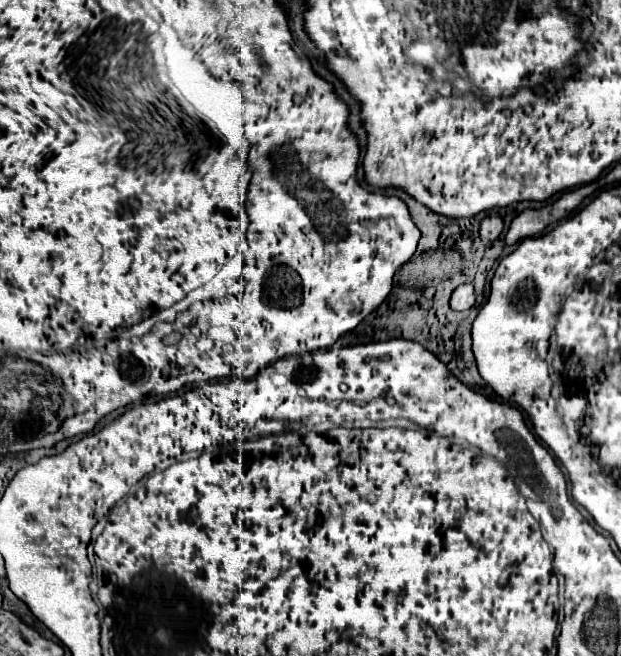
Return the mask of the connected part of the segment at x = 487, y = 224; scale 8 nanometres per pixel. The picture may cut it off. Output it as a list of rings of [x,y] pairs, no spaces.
[[[487,215],[481,221],[481,239],[483,241],[495,241],[503,231],[503,219],[499,215]]]

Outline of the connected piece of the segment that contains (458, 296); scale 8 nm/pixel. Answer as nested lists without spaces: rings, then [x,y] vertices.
[[[463,283],[459,285],[453,295],[451,295],[451,309],[455,311],[465,311],[471,309],[475,305],[475,293],[473,293],[473,285],[471,283]]]

